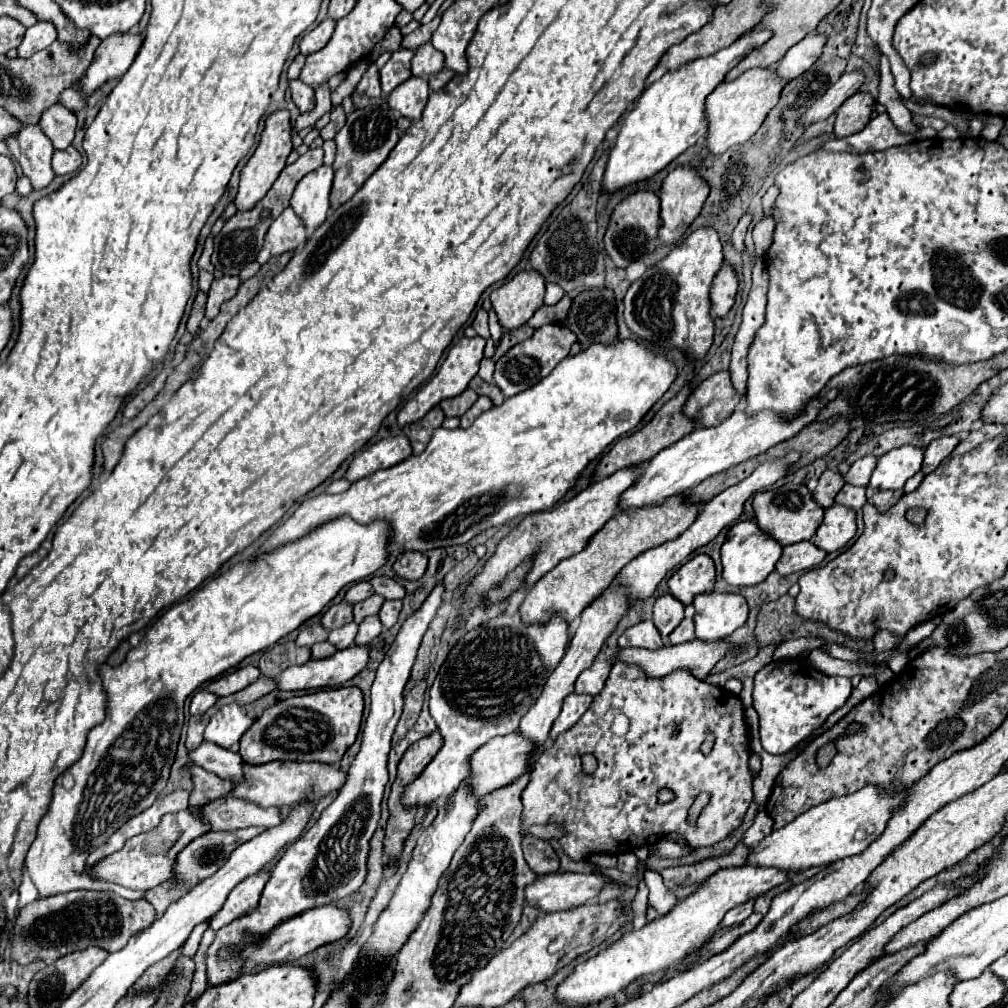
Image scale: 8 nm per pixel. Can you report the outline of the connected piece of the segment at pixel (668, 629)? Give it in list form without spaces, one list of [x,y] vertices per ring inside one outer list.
[[[671,594],[657,598],[653,606],[653,624],[665,640],[673,632],[673,628],[679,626],[681,620],[683,620],[683,604],[677,598],[673,598]]]

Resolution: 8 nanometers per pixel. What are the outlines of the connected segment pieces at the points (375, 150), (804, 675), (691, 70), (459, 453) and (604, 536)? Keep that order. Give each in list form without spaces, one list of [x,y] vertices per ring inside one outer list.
[[[385,104],[353,110],[347,116],[347,124],[335,136],[337,156],[333,162],[335,180],[331,190],[331,208],[339,208],[341,204],[345,204],[365,184],[365,180],[385,162],[389,152],[395,148],[397,140],[399,140],[399,134],[395,126],[395,114]]]
[[[785,658],[763,666],[755,674],[753,708],[759,714],[759,734],[763,750],[769,754],[783,754],[803,742],[815,728],[841,708],[853,686],[851,680],[839,676],[827,676],[819,672],[807,658]]]
[[[751,30],[749,34],[737,38],[731,46],[697,60],[683,64],[677,70],[669,70],[655,84],[651,84],[637,100],[635,110],[629,112],[617,142],[609,154],[605,168],[605,190],[615,192],[627,184],[635,184],[663,170],[673,158],[693,146],[699,138],[707,134],[705,118],[705,98],[715,90],[717,84],[725,80],[725,74],[737,66],[751,50],[759,48],[771,38],[771,30]]]
[[[617,340],[617,342],[613,342],[613,344],[593,344],[593,346],[585,348],[585,350],[581,350],[579,354],[567,356],[567,360],[561,360],[561,362],[553,368],[553,372],[551,372],[547,378],[543,378],[539,384],[535,384],[533,388],[529,388],[529,390],[525,390],[525,392],[521,392],[521,394],[515,394],[515,396],[507,398],[501,406],[495,406],[495,408],[483,412],[467,430],[463,430],[463,428],[455,428],[455,430],[437,428],[437,430],[433,432],[433,436],[431,436],[431,440],[429,440],[429,444],[427,444],[427,448],[425,448],[423,454],[419,454],[419,456],[413,454],[413,456],[409,456],[407,460],[399,462],[395,468],[387,468],[387,470],[383,470],[383,472],[375,472],[375,474],[371,474],[371,476],[367,476],[367,478],[355,482],[355,484],[353,484],[347,492],[343,492],[343,494],[333,494],[333,496],[331,496],[331,494],[319,494],[317,498],[305,500],[305,502],[293,512],[293,516],[291,516],[287,522],[283,522],[283,524],[273,532],[273,536],[263,544],[263,548],[259,550],[259,554],[261,554],[261,552],[269,552],[269,550],[273,550],[273,548],[277,548],[277,546],[281,546],[281,544],[285,544],[285,542],[293,542],[293,540],[305,536],[307,532],[311,532],[313,528],[317,528],[319,524],[329,522],[329,520],[339,518],[339,516],[351,516],[351,518],[353,518],[355,522],[359,522],[359,524],[369,524],[369,522],[373,522],[373,520],[387,520],[387,522],[391,524],[391,532],[393,532],[393,536],[391,536],[391,544],[393,544],[393,546],[399,546],[399,544],[401,544],[403,550],[429,552],[429,550],[433,550],[433,548],[445,548],[445,546],[455,546],[455,544],[467,544],[467,542],[469,542],[473,536],[477,536],[479,532],[483,532],[483,530],[487,530],[487,528],[493,528],[493,526],[501,526],[501,524],[509,522],[509,518],[515,520],[515,518],[523,518],[523,516],[533,514],[533,512],[549,510],[549,508],[553,508],[553,506],[577,484],[579,476],[583,474],[583,470],[589,466],[591,460],[595,460],[613,440],[617,440],[619,436],[631,432],[631,430],[643,420],[643,416],[653,408],[653,404],[669,390],[669,386],[675,382],[675,378],[677,378],[677,368],[675,368],[673,360],[671,360],[669,356],[665,356],[665,354],[653,352],[651,348],[647,348],[645,344],[641,344],[641,342],[637,342],[637,340]]]
[[[671,496],[663,504],[629,508],[625,512],[617,512],[591,540],[589,544],[575,556],[561,560],[555,568],[551,568],[537,584],[527,590],[525,602],[519,608],[523,620],[527,624],[547,622],[553,614],[571,622],[577,618],[595,598],[609,588],[615,576],[627,566],[633,558],[651,550],[667,540],[677,538],[685,532],[697,518],[697,504],[683,504],[683,496]]]

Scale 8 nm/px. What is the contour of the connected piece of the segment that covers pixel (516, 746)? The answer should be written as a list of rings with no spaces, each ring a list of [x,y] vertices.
[[[519,732],[493,738],[471,756],[471,774],[469,774],[471,790],[475,792],[475,796],[485,796],[507,784],[513,784],[519,776],[533,770],[533,762],[535,762],[535,746],[525,736],[519,736]]]

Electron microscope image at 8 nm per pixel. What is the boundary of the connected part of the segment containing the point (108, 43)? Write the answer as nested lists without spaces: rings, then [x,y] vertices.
[[[141,32],[107,36],[95,50],[87,74],[75,84],[75,88],[83,88],[87,94],[93,94],[109,78],[123,76],[123,72],[127,72],[127,68],[133,64],[141,44],[143,44]]]

